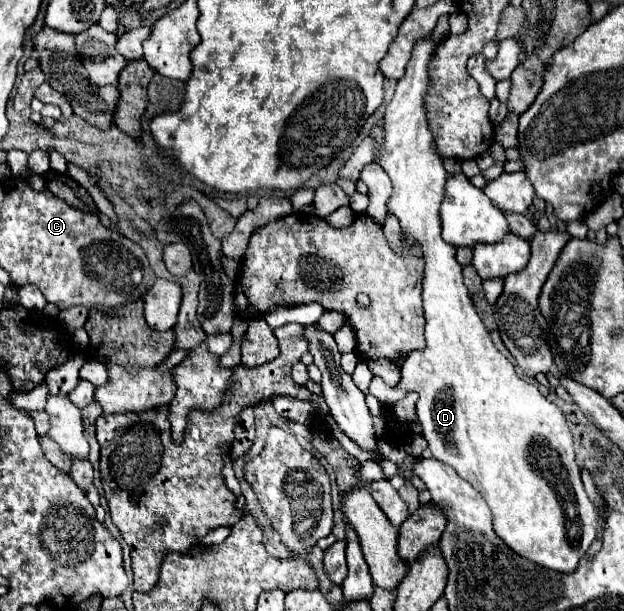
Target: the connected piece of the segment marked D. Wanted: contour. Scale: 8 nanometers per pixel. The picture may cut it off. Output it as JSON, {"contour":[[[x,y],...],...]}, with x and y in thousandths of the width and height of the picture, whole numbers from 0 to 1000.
{"contour":[[[681,62],[665,72],[662,92],[652,105],[649,124],[636,134],[633,157],[620,170],[614,193],[614,242],[601,259],[630,298],[630,318],[620,327],[620,347],[630,350],[649,380],[655,403],[671,403],[681,426],[678,452],[678,504],[684,520],[681,570],[659,576],[643,599],[643,620],[636,633],[620,632],[599,615],[591,642],[614,660],[633,660],[657,642],[671,643],[668,678],[678,697],[678,714],[688,723],[694,750],[723,763],[742,786],[748,786],[784,825],[790,838],[790,864],[796,877],[822,897],[832,910],[889,936],[918,936],[938,910],[947,887],[957,881],[960,845],[950,822],[941,815],[928,763],[918,743],[915,704],[896,664],[880,658],[861,632],[841,625],[822,606],[822,596],[793,570],[771,517],[761,507],[755,481],[742,465],[742,435],[729,426],[732,406],[716,399],[707,386],[704,334],[713,314],[716,282],[704,252],[691,242],[694,223],[688,216],[684,190],[678,180],[678,157],[688,141],[684,105],[697,82],[697,69]]]}

